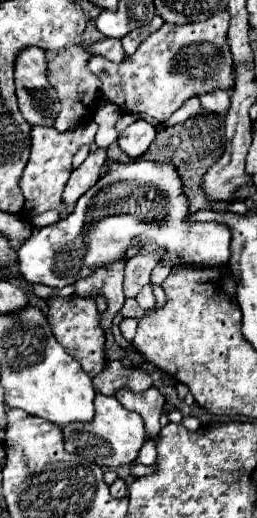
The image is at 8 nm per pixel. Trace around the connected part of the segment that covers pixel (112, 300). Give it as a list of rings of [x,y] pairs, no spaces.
[[[115,260],[113,264],[105,264],[105,268],[97,268],[93,274],[87,278],[79,280],[75,284],[79,296],[93,296],[97,298],[99,294],[105,294],[109,308],[105,314],[101,314],[101,322],[105,332],[109,332],[113,318],[125,304],[125,294],[123,294],[123,268],[125,260]]]

